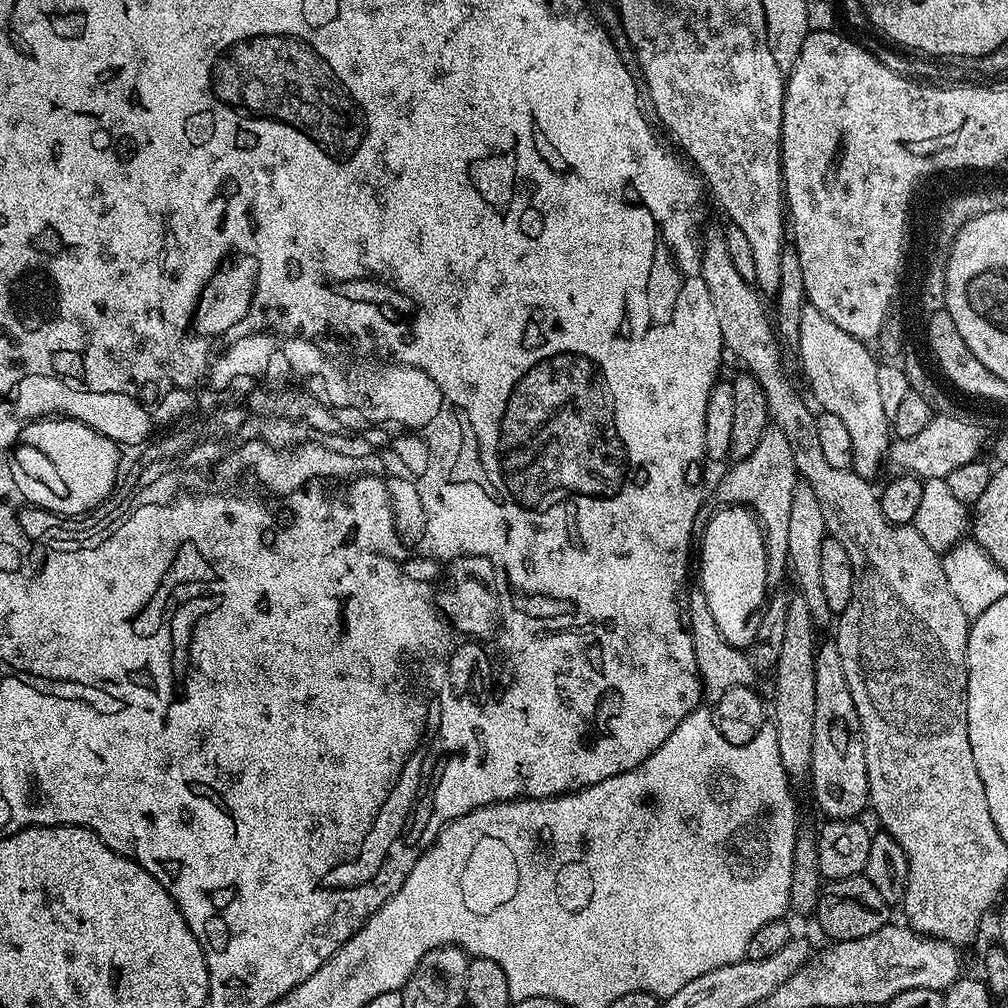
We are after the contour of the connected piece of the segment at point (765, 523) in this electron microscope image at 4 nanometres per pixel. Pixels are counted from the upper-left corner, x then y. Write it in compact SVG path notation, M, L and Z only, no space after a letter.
M770 426L766 434L762 434L754 454L750 454L745 460L737 461L731 465L733 468L725 474L717 486L716 492L724 499L725 505L743 505L755 513L763 528L765 550L768 552L768 583L775 586L780 583L789 571L788 563L788 536L790 527L790 505L794 503L794 490L798 483L798 473L794 466L794 454L790 450L790 442L786 440L786 434L780 428Z

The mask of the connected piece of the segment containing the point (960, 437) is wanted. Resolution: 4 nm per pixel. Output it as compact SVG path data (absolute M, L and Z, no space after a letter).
M933 415L928 425L914 438L893 439L886 457L887 463L896 467L895 471L909 476L919 476L921 480L943 480L950 470L966 466L966 462L977 459L984 448L984 428L968 416Z

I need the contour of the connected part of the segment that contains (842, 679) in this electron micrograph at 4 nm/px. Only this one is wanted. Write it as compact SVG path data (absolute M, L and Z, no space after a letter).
M821 643L814 662L814 754L810 785L816 795L816 804L825 812L828 820L854 820L863 808L869 807L868 775L866 774L866 754L864 739L860 733L858 710L854 710L854 698L850 698L850 686L846 686L846 670L842 670L842 658L835 643Z

